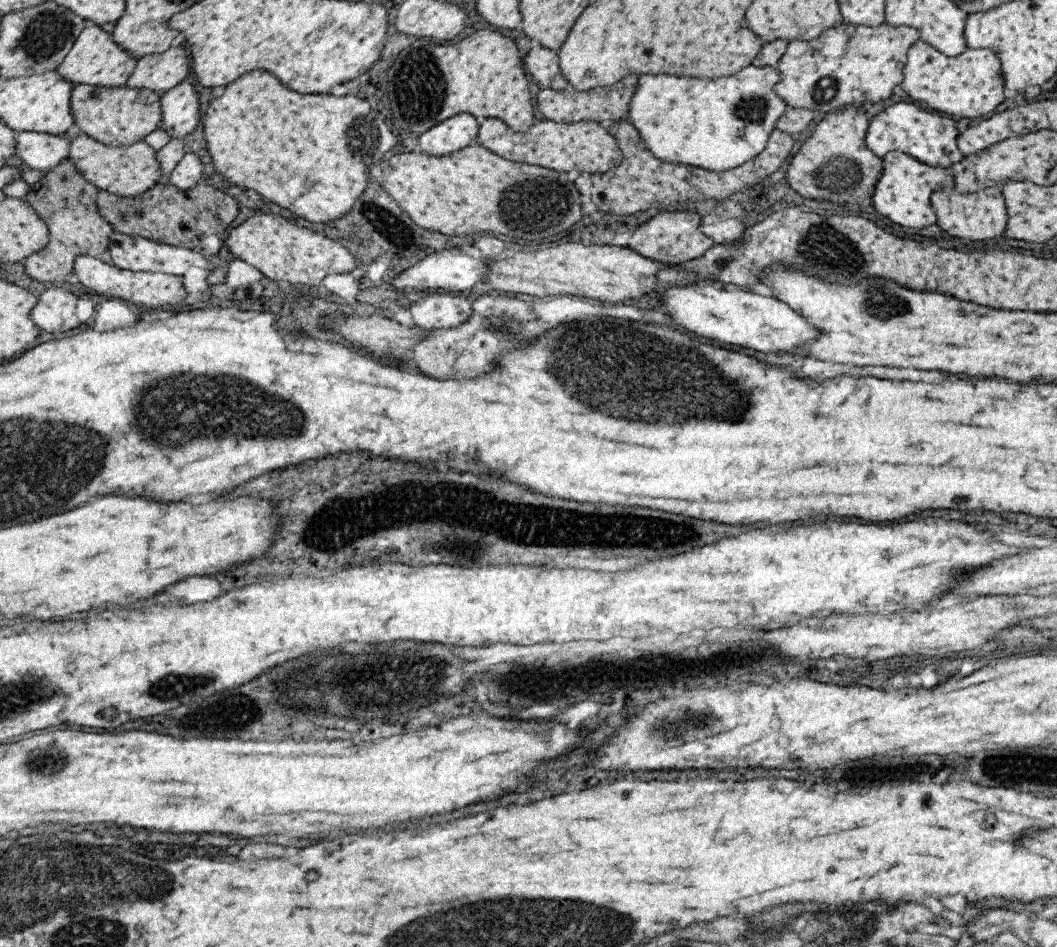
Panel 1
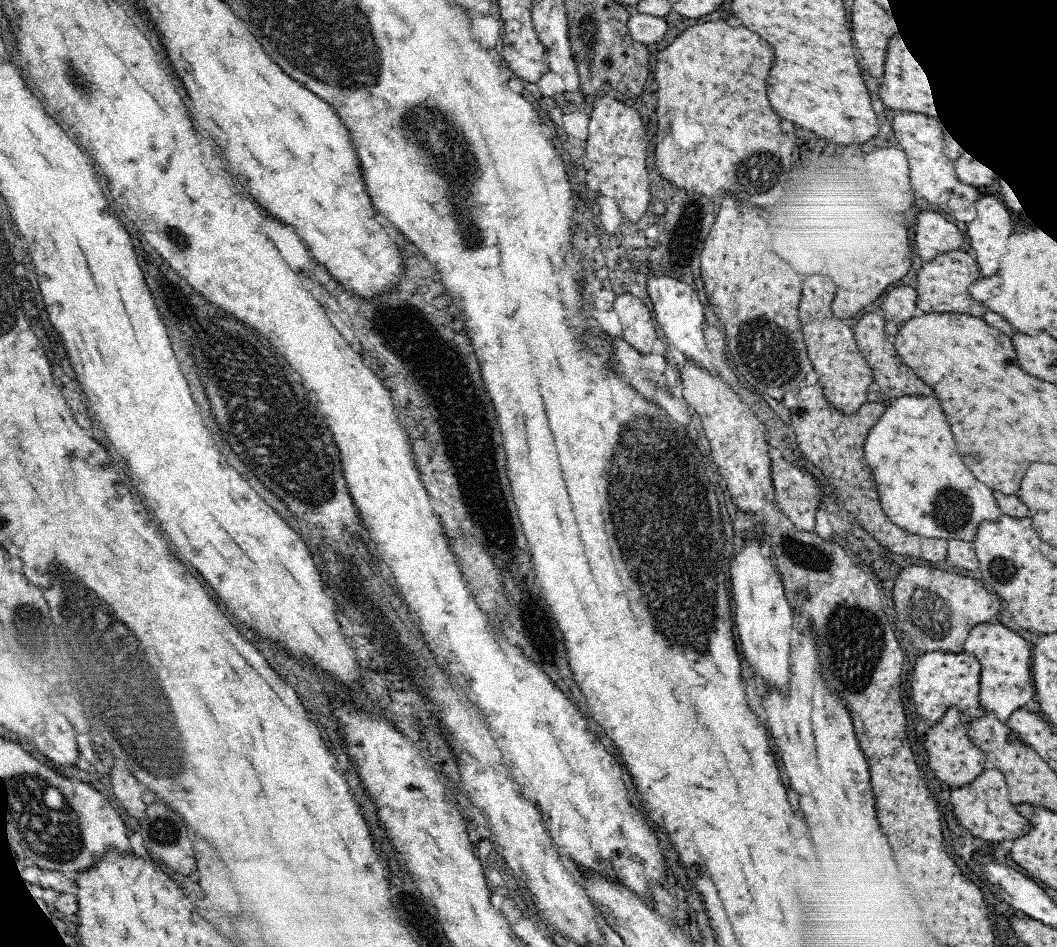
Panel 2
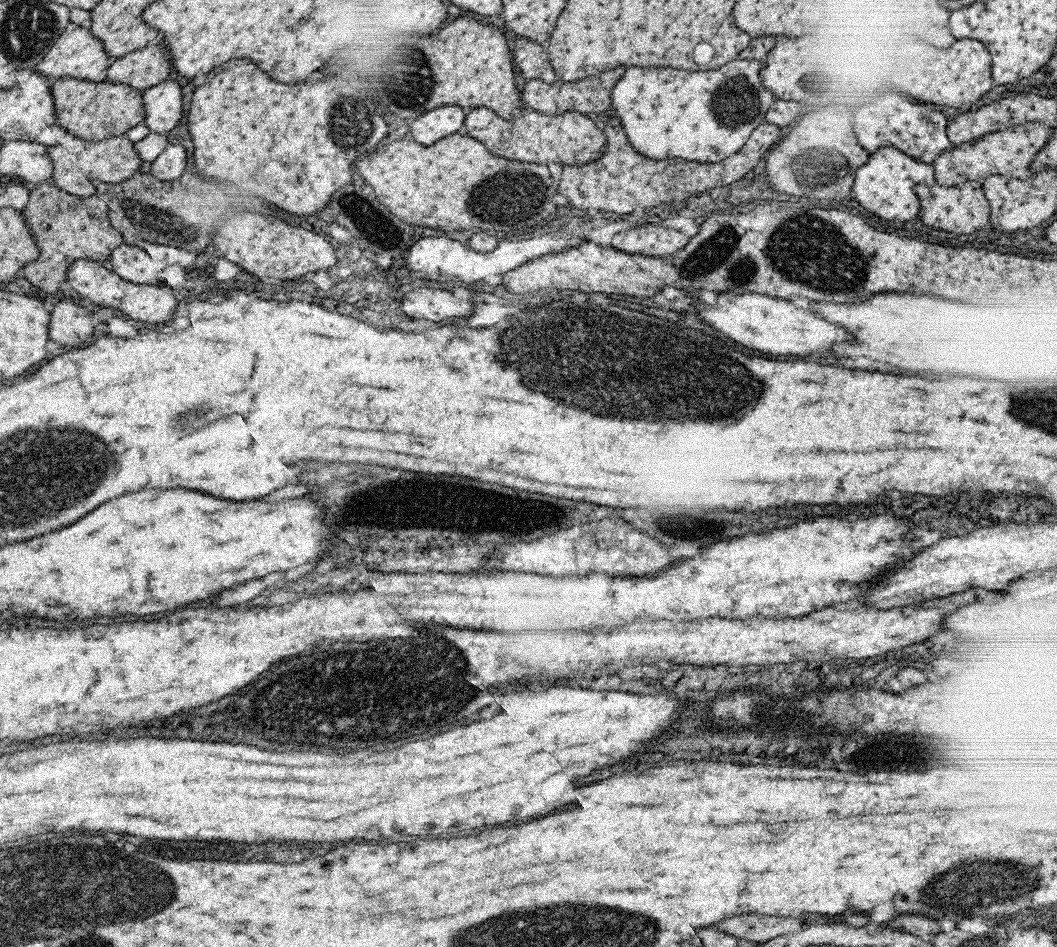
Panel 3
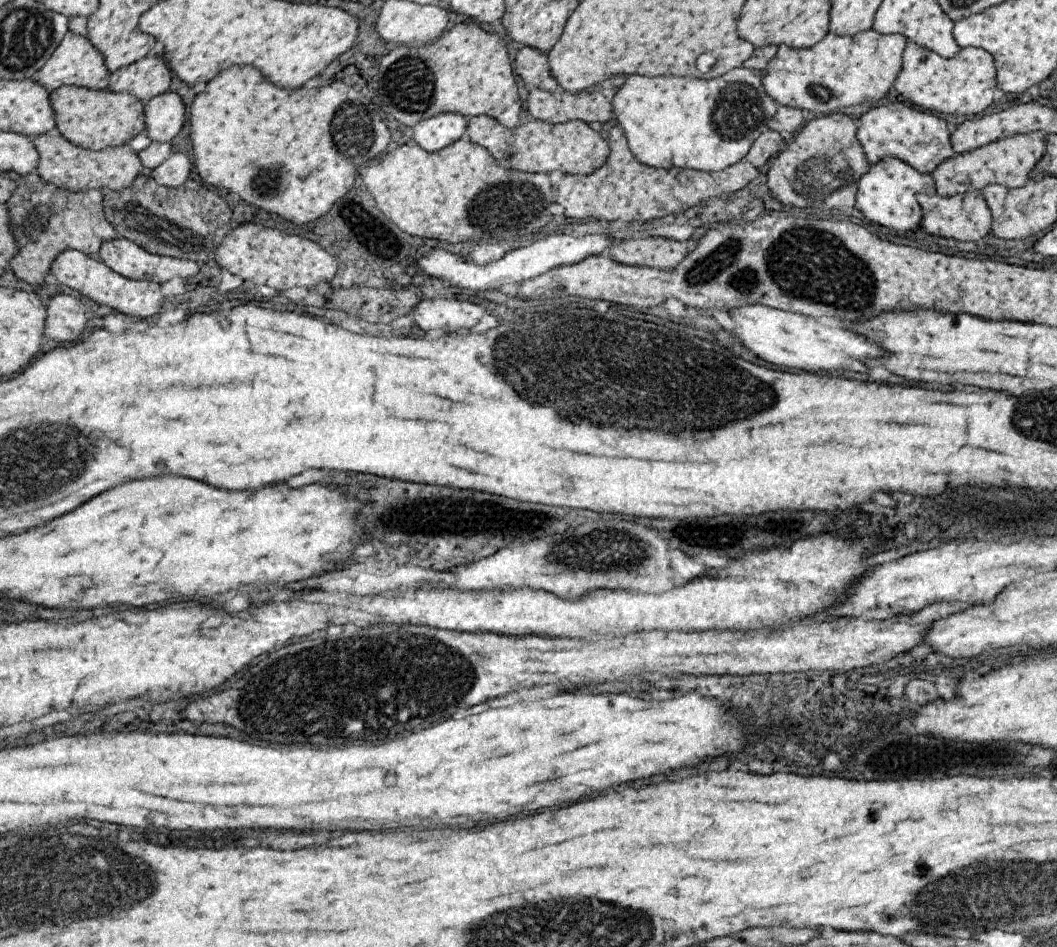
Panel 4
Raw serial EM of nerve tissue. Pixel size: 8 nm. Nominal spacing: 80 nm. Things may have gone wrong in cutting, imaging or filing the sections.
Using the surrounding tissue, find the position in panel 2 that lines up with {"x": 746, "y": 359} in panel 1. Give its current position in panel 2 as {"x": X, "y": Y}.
{"x": 727, "y": 618}

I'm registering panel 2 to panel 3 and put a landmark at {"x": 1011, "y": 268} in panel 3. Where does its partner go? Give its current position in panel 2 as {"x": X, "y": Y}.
{"x": 921, "y": 826}

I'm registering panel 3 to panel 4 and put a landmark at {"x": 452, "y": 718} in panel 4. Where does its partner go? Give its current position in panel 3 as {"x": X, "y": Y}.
{"x": 459, "y": 726}

